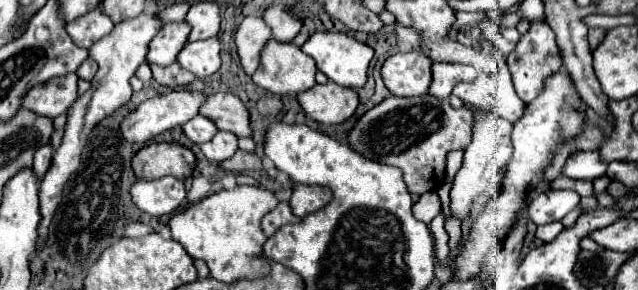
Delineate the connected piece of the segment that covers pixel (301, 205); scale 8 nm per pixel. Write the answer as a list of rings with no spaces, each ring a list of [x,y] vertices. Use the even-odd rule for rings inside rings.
[[[295,184],[293,194],[289,198],[289,206],[295,216],[303,218],[305,214],[311,214],[319,208],[323,208],[331,200],[331,190],[323,186],[305,186]]]

